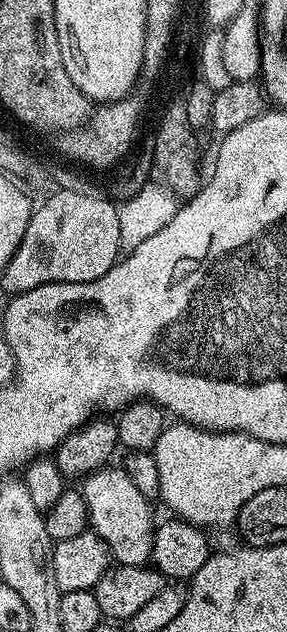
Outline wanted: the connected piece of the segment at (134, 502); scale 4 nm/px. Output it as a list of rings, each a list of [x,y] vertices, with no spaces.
[[[100,469],[82,480],[81,494],[87,506],[90,530],[101,537],[110,558],[125,567],[142,567],[151,563],[153,537],[157,518],[151,512],[151,503],[143,491],[123,471]]]

